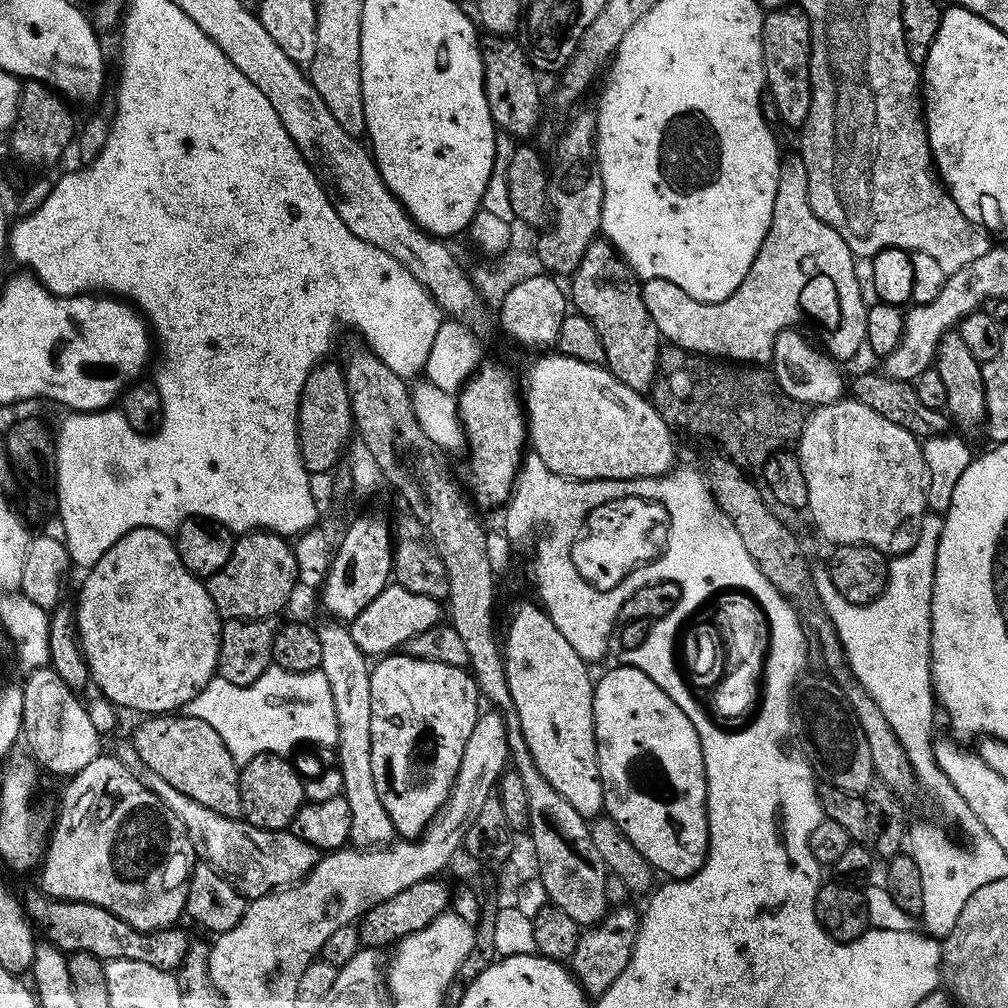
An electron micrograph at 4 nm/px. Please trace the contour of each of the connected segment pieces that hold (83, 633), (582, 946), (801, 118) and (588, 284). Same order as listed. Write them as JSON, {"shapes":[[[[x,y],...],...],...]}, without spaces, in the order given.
{"shapes":[[[[158,529],[130,530],[124,537],[119,538],[118,542],[114,542],[92,568],[87,569],[85,576],[88,577],[85,578],[84,585],[80,588],[80,597],[77,598],[76,604],[74,603],[74,623],[84,661],[88,663],[88,675],[94,688],[96,684],[95,691],[99,695],[105,696],[111,704],[115,704],[120,710],[129,708],[132,712],[144,712],[140,714],[172,714],[183,709],[217,675],[216,663],[220,649],[222,617],[210,598],[205,581],[190,570],[186,570],[176,549],[175,539],[167,531]]],[[[616,906],[594,925],[585,927],[578,938],[578,946],[570,961],[570,971],[580,987],[589,997],[598,998],[610,990],[610,986],[626,965],[630,963],[630,954],[634,954],[634,942],[640,933],[641,913],[632,906]]],[[[799,7],[776,8],[764,17],[762,54],[766,92],[780,120],[788,128],[800,130],[810,113],[811,102],[811,30],[812,24]]],[[[597,238],[592,241],[590,246],[586,246],[586,254],[582,254],[582,262],[578,262],[575,272],[573,272],[570,277],[570,283],[572,283],[572,292],[570,288],[571,307],[575,309],[579,315],[585,316],[586,319],[594,325],[594,330],[598,330],[598,338],[602,338],[602,346],[606,346],[606,358],[604,359],[604,364],[608,371],[611,372],[614,378],[618,378],[618,382],[630,386],[630,390],[647,393],[649,389],[651,389],[654,378],[656,377],[656,367],[658,366],[658,354],[662,347],[662,337],[658,330],[658,326],[654,326],[654,318],[650,318],[650,310],[646,310],[646,302],[642,298],[642,284],[636,273],[628,267],[623,256],[616,251],[616,247],[614,247],[611,242],[603,238]]]]}

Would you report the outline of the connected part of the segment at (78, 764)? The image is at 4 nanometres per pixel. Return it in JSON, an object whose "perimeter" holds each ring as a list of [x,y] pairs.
{"perimeter":[[[49,665],[31,669],[23,683],[23,714],[21,735],[32,753],[31,757],[41,768],[63,778],[71,778],[101,755],[102,734],[91,722],[87,705],[63,682],[60,675]]]}

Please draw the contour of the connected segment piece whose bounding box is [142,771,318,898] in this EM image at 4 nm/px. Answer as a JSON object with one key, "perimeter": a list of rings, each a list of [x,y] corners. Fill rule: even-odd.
{"perimeter":[[[145,771],[142,779],[144,785],[166,807],[174,810],[174,814],[178,814],[182,826],[186,826],[188,831],[193,853],[201,861],[213,864],[246,898],[264,896],[267,892],[274,892],[278,888],[286,888],[289,884],[295,884],[303,880],[310,869],[316,865],[318,850],[314,846],[310,846],[310,842],[302,842],[302,838],[298,838],[290,830],[271,832],[265,828],[255,828],[254,825],[240,818],[214,814],[214,810],[206,810],[206,806],[198,806],[198,802],[194,802],[194,798],[186,798],[186,794],[174,790],[174,786],[170,786],[170,782],[166,782],[163,778],[158,778],[158,774],[153,772]]]}

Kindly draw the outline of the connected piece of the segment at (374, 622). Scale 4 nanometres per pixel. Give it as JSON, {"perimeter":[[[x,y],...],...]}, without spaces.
{"perimeter":[[[389,583],[383,588],[350,622],[350,631],[358,650],[362,650],[369,658],[383,658],[397,650],[403,649],[406,641],[414,638],[414,634],[422,634],[433,628],[435,624],[441,623],[442,604],[434,598],[426,598],[426,594],[414,594],[406,590],[398,583]]]}

